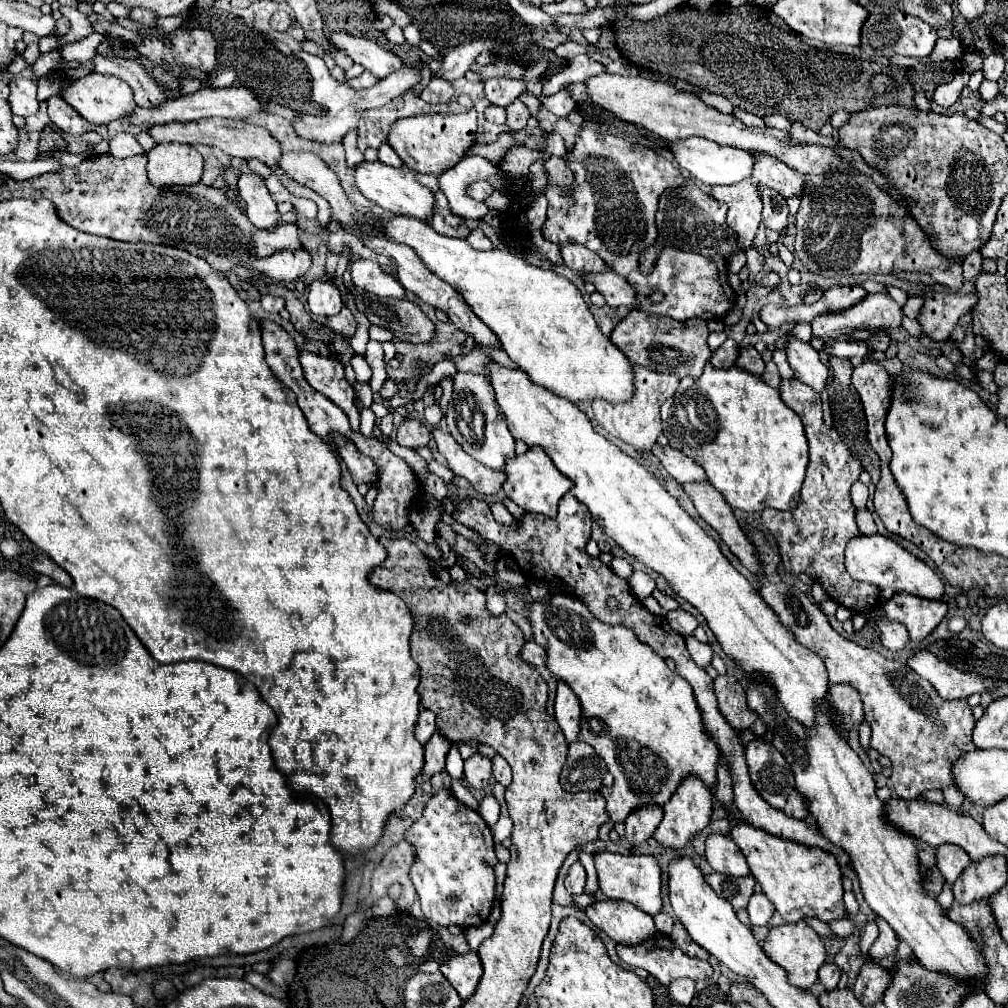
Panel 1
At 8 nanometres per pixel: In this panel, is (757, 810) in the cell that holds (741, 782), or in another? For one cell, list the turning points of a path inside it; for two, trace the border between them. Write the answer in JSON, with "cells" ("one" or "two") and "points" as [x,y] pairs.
{"cells":"one","points":[[742,801]]}

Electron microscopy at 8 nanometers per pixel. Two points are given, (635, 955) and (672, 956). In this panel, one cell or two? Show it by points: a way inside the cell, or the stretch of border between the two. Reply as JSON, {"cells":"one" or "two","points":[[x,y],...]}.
{"cells":"one","points":[[653,955]]}

